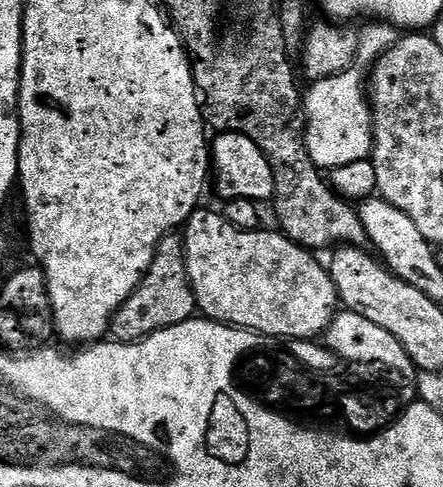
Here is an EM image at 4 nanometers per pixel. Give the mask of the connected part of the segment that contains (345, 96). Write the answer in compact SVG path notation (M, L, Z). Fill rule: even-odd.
M383 22L365 23L364 29L359 29L358 50L356 51L356 62L343 72L336 72L321 80L311 81L302 96L302 107L304 110L304 145L321 170L331 170L338 166L350 166L350 162L362 162L369 159L372 154L372 114L368 107L366 95L366 73L371 69L373 63L384 51L398 39L397 29L391 24Z

